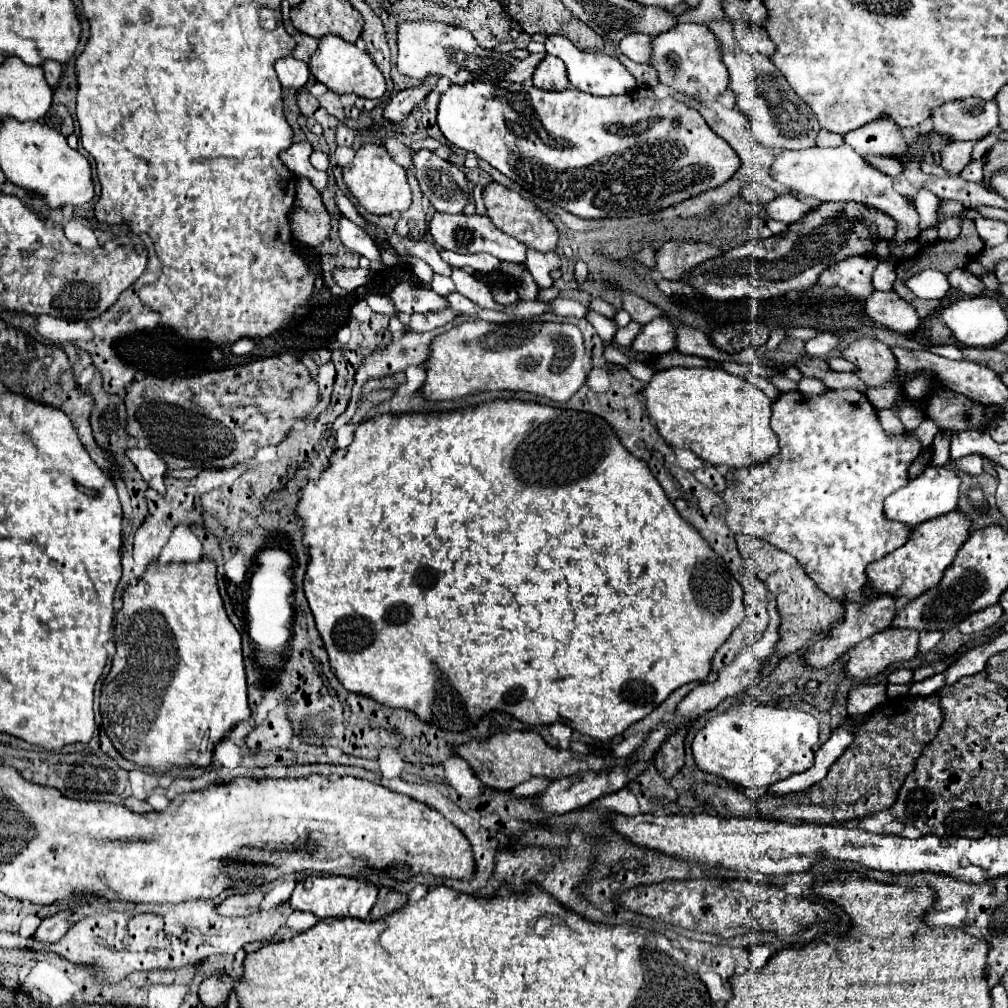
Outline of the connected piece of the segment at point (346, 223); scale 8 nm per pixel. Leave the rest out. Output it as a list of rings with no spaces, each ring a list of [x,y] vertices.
[[[344,216],[340,218],[338,234],[340,234],[340,240],[344,242],[346,248],[360,252],[360,254],[366,256],[370,262],[382,262],[382,264],[384,264],[380,252],[376,250],[374,240],[372,240],[362,228],[358,228],[354,222],[350,222],[350,220],[344,218]]]

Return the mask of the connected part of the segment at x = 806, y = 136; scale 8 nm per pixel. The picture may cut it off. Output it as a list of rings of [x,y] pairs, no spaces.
[[[706,22],[712,32],[716,32],[722,48],[724,48],[724,64],[730,72],[728,90],[736,94],[736,110],[742,112],[748,122],[754,138],[768,146],[780,150],[804,150],[816,146],[816,134],[820,132],[820,124],[814,112],[792,92],[788,80],[780,76],[778,68],[772,64],[770,58],[754,54],[744,60],[744,50],[736,44],[732,36],[732,22]]]

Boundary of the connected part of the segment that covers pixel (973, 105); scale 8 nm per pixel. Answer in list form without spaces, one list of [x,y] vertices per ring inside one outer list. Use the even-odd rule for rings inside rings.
[[[980,98],[954,100],[932,110],[932,132],[952,140],[980,140],[988,136],[998,126],[998,106],[996,102],[986,102]]]

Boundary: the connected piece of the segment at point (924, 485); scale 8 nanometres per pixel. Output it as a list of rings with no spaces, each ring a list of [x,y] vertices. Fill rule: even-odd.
[[[928,466],[920,476],[916,476],[904,488],[900,488],[898,492],[894,492],[892,496],[886,498],[884,516],[888,520],[896,520],[910,528],[916,528],[918,524],[922,524],[926,520],[952,512],[958,502],[958,488],[960,488],[960,478],[956,476],[956,472],[952,472],[944,466],[940,466],[940,468]]]

